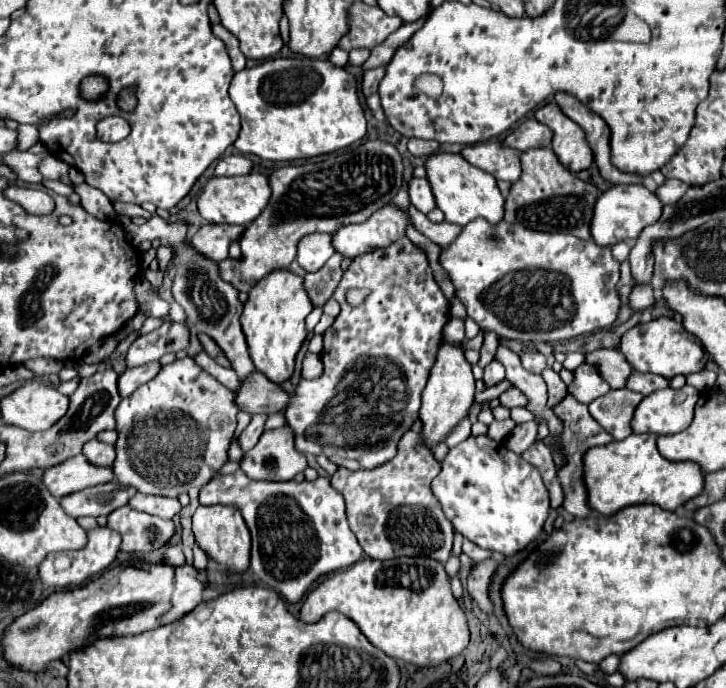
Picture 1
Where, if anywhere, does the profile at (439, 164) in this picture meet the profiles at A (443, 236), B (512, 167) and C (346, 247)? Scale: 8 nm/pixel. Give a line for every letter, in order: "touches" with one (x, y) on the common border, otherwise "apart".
A: touches (453, 223)
B: touches (478, 167)
C: apart

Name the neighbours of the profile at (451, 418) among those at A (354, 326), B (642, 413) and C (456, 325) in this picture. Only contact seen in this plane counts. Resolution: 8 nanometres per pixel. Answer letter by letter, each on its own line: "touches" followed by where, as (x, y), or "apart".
A: touches (428, 377)
B: apart
C: touches (451, 342)

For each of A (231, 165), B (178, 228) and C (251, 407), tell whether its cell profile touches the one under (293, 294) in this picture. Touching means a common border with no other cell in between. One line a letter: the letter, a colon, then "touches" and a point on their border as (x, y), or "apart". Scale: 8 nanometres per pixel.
A: apart
B: touches (245, 339)
C: touches (267, 377)

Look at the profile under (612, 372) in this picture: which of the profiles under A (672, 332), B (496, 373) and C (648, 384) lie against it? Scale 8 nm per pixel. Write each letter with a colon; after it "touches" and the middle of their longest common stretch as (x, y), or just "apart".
A: touches (625, 358)
B: apart
C: touches (628, 378)

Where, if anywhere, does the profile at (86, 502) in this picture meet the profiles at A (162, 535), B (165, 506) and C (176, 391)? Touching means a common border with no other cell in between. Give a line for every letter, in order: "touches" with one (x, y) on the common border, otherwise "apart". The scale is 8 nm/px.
A: touches (117, 508)
B: touches (131, 497)
C: touches (126, 485)

